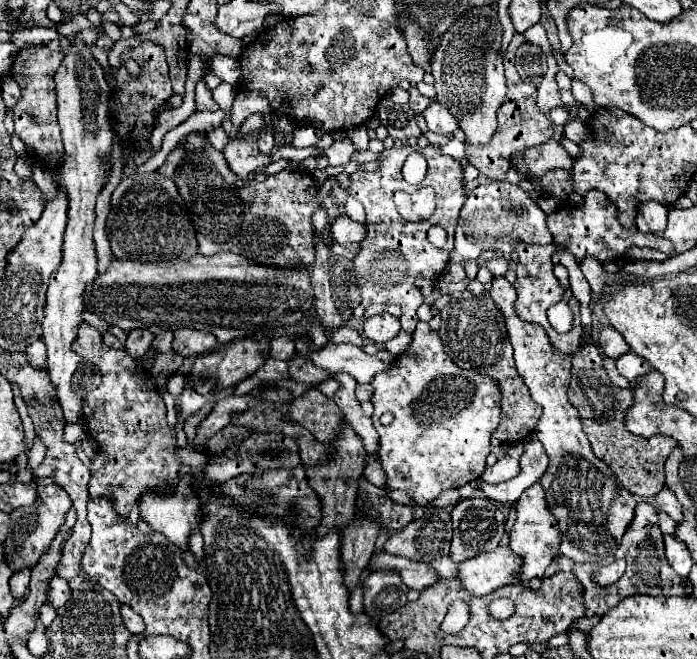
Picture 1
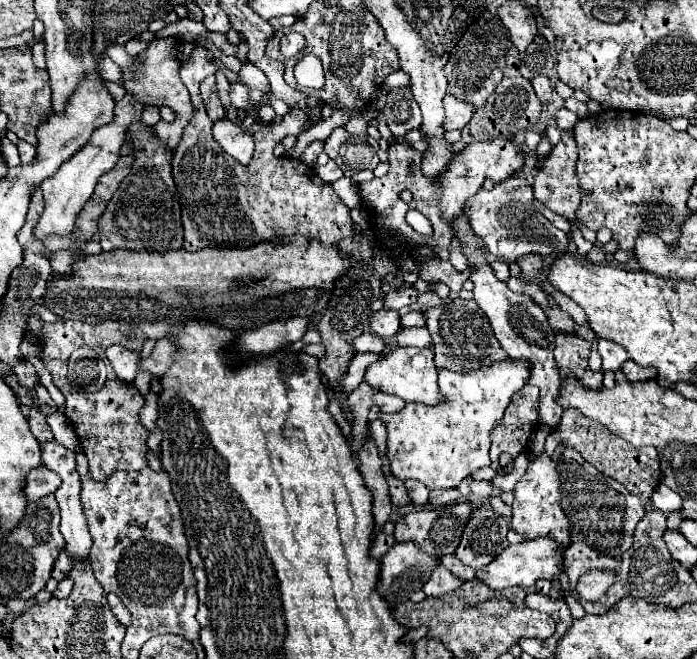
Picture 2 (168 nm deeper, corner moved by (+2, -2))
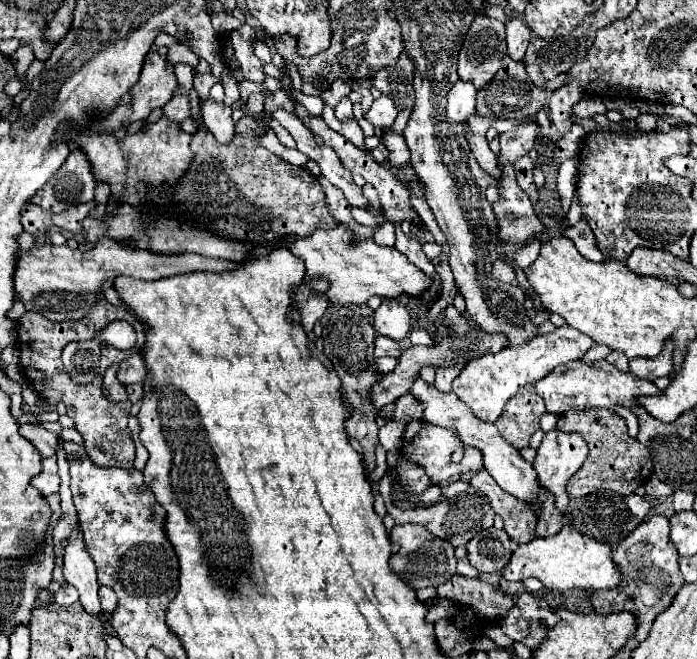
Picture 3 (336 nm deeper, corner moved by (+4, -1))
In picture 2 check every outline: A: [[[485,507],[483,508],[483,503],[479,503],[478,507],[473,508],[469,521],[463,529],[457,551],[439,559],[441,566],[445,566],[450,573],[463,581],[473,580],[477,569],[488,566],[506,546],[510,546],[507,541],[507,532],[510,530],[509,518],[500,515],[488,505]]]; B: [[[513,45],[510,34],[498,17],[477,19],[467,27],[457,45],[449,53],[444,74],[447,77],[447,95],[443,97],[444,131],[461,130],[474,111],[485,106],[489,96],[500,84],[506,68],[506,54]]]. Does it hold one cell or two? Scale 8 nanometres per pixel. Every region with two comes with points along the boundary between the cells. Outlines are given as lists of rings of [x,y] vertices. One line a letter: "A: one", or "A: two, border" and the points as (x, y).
A: two, border (454, 554), (460, 561), (475, 570)
B: two, border (448, 93), (456, 98), (463, 99), (473, 111)

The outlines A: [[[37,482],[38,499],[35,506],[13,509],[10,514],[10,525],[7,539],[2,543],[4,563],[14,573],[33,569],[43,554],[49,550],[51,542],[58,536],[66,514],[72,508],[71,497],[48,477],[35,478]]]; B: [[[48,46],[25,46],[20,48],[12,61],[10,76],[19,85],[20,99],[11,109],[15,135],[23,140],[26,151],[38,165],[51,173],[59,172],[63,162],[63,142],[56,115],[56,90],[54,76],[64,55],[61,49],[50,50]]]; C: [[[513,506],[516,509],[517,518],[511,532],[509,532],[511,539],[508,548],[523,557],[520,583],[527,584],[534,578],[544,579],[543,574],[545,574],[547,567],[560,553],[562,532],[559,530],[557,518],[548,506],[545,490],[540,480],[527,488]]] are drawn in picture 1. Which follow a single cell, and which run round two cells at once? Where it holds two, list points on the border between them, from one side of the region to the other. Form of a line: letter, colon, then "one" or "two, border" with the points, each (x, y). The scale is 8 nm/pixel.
A: one
B: one
C: one

